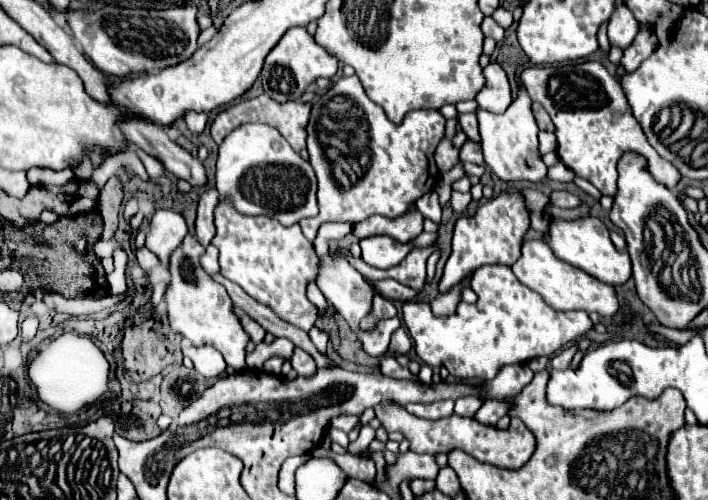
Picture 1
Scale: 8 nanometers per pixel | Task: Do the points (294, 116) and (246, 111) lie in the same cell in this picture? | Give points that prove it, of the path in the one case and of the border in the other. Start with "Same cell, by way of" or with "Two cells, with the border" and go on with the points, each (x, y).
Same cell, by way of (270, 112)

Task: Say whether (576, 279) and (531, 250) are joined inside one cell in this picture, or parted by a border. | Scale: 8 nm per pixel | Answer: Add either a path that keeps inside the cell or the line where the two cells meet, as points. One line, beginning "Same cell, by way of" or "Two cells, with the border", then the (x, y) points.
Same cell, by way of (551, 266)

